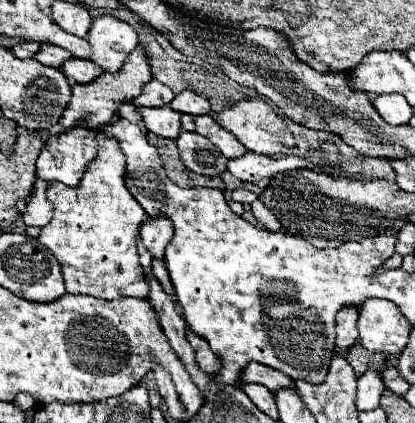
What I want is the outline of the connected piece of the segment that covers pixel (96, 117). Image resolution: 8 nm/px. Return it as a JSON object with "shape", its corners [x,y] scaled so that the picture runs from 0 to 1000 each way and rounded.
{"shape":[[[335,106],[330,116],[320,116],[320,125],[311,125],[311,135],[306,135],[292,168],[248,173],[248,177],[239,177],[229,191],[210,196],[210,201],[181,201],[176,206],[171,239],[166,239],[152,277],[147,277],[147,300],[161,310],[161,305],[181,300],[195,281],[210,281],[214,300],[263,291],[282,272],[287,248],[306,243],[306,239],[320,239],[340,220],[340,210],[345,210],[345,201],[354,191],[364,191],[364,158],[359,158],[359,144],[349,135],[349,111]]]}

